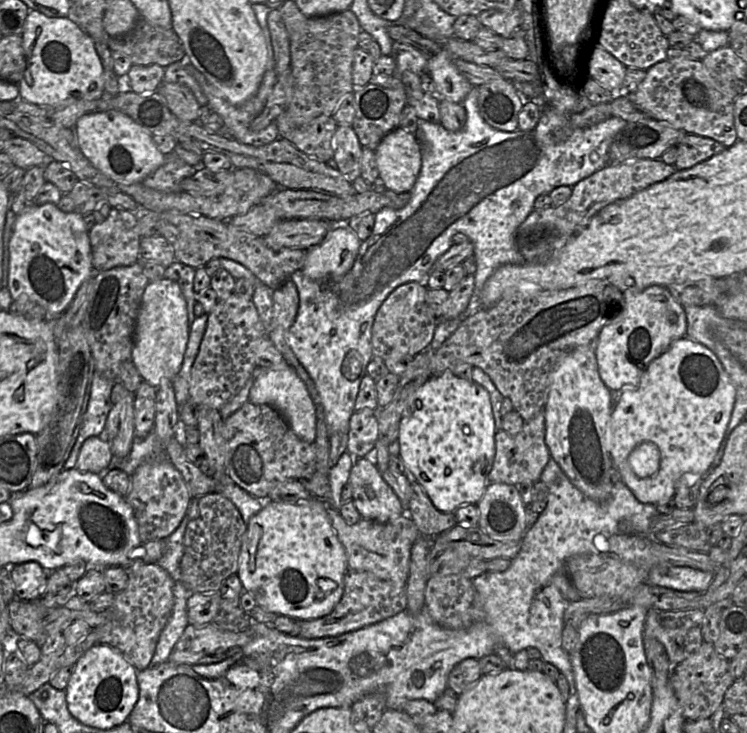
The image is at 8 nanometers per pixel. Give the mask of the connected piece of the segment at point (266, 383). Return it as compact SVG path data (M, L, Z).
M280 364L269 369L255 369L249 402L274 407L286 419L291 430L303 441L314 444L316 440L316 411L306 384L293 367Z

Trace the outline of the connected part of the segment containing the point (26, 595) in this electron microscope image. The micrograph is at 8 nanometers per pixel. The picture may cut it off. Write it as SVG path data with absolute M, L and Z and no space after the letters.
M30 561L16 565L11 576L15 584L15 599L34 601L45 590L49 573L38 562Z

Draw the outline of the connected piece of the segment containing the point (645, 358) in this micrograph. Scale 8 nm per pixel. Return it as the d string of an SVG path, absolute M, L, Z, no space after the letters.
M660 285L643 290L628 287L623 292L623 309L599 333L595 355L599 375L610 390L624 390L638 385L650 363L677 339L686 337L687 318L682 305Z

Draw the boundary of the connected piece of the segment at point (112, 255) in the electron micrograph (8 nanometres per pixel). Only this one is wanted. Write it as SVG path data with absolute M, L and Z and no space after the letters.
M112 208L108 217L95 223L88 234L94 272L138 262L141 236L132 211Z

